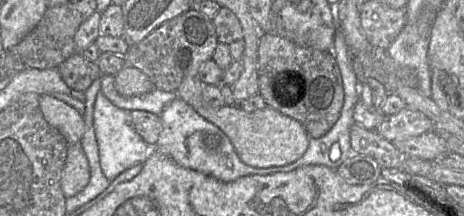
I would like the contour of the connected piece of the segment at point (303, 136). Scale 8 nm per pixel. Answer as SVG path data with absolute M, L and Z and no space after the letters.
M187 76L176 90L177 96L201 117L223 131L244 164L255 168L284 166L295 162L306 152L310 138L297 120L268 106L251 113L243 111L235 104L211 107L202 98L203 85L198 76Z

